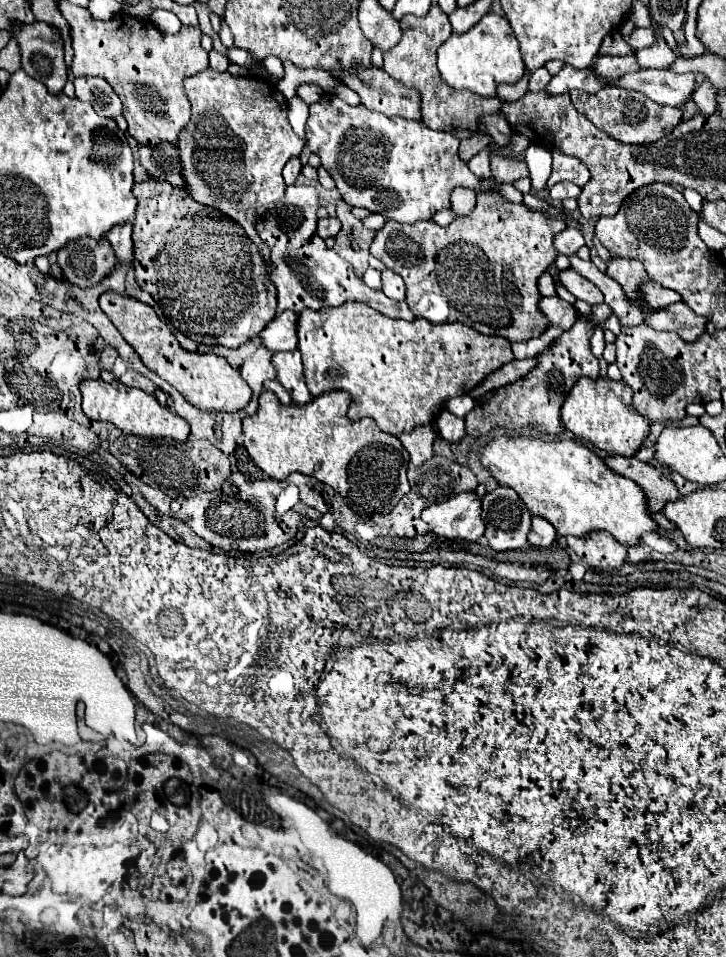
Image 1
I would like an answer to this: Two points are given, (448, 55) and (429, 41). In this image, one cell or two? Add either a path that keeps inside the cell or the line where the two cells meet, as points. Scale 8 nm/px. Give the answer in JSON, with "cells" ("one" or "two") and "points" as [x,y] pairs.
{"cells":"two","points":[[452,34],[437,51],[437,65],[443,81],[449,87],[458,90],[469,90],[484,98],[496,96]]}

